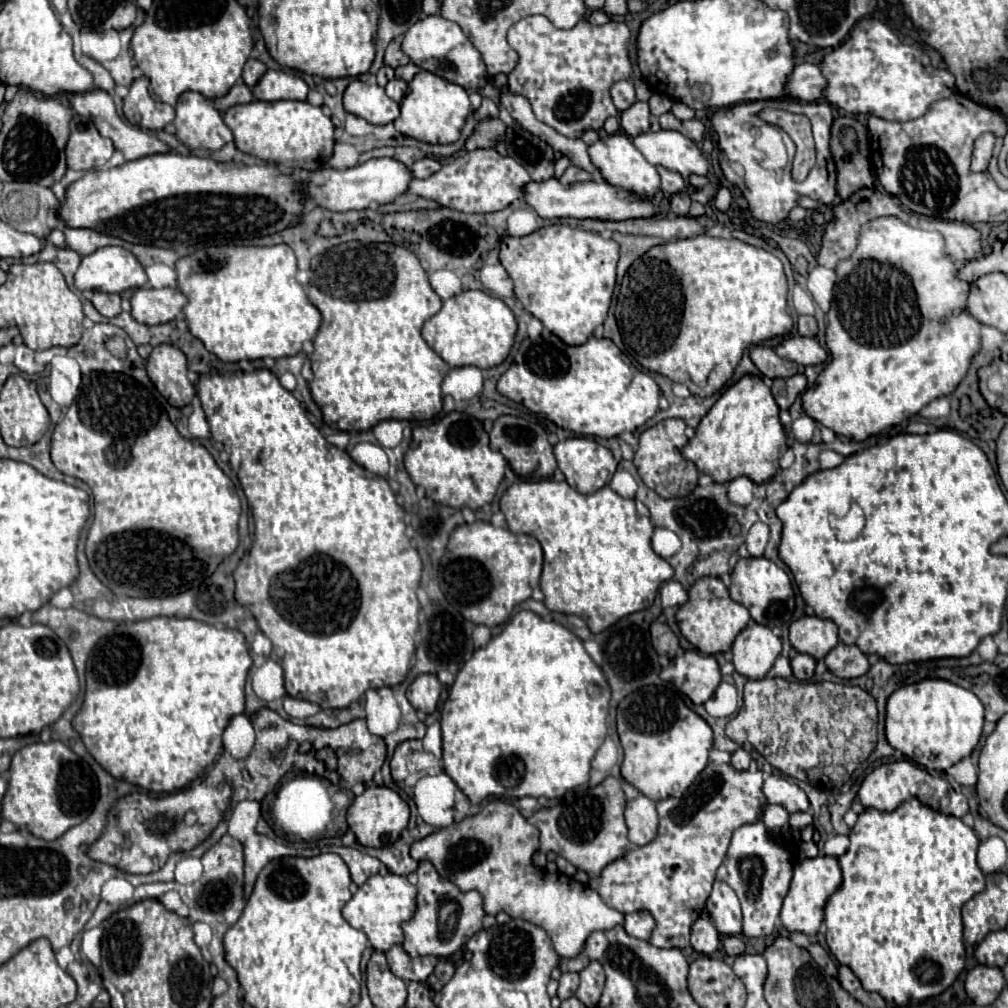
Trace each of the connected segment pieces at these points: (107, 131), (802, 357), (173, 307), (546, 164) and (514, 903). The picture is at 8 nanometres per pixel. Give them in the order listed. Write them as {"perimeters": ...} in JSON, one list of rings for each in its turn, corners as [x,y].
{"perimeters":[[[[95,88],[95,90],[85,92],[85,94],[69,94],[67,100],[71,102],[71,106],[73,106],[73,110],[77,114],[87,116],[99,128],[99,134],[101,136],[107,136],[115,144],[115,148],[125,156],[125,160],[137,160],[137,158],[159,154],[159,152],[171,152],[171,146],[167,146],[165,142],[161,142],[157,136],[151,136],[145,130],[123,122],[119,118],[119,114],[115,112],[115,104],[113,104],[113,100],[111,100],[111,96],[107,92]]],[[[791,336],[783,340],[775,352],[781,358],[787,358],[791,362],[809,366],[809,364],[821,364],[827,360],[827,352],[817,344],[815,338],[803,338],[803,336]]],[[[139,288],[131,298],[131,314],[137,322],[155,326],[175,320],[185,304],[187,298],[177,288]]],[[[515,122],[507,124],[505,148],[507,148],[507,154],[527,170],[531,180],[541,182],[553,176],[553,166],[555,166],[553,148],[541,142],[531,132],[519,128],[519,124]]],[[[493,800],[479,814],[467,816],[461,822],[451,824],[449,828],[441,828],[423,840],[417,840],[411,846],[411,856],[415,860],[433,862],[439,876],[451,880],[463,892],[479,890],[485,900],[483,904],[485,914],[495,916],[499,912],[507,912],[511,918],[521,918],[531,924],[539,924],[551,936],[553,948],[561,958],[575,958],[583,950],[583,944],[587,936],[591,936],[591,932],[611,930],[613,926],[623,924],[625,916],[615,908],[609,908],[595,890],[579,884],[575,878],[569,878],[565,874],[559,874],[559,878],[545,878],[545,870],[537,868],[533,870],[531,856],[535,854],[537,846],[539,846],[539,830],[531,826],[513,804],[507,804],[503,800]]]]}

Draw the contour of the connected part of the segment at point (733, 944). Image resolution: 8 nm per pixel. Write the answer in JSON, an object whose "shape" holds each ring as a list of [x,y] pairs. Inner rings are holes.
{"shape":[[[725,936],[723,938],[723,948],[729,956],[739,956],[745,952],[745,944],[741,940],[741,936]]]}

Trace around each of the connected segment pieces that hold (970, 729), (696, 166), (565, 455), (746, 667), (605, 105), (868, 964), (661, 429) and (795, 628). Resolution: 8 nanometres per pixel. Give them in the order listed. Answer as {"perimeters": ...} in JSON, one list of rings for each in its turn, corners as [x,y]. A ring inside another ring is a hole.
{"perimeters":[[[[923,680],[909,684],[891,694],[887,700],[885,720],[887,740],[895,750],[915,758],[915,750],[923,756],[917,758],[927,770],[945,772],[959,760],[967,758],[979,744],[983,732],[983,704],[971,692],[949,680]]],[[[675,130],[645,132],[633,138],[633,144],[643,152],[651,164],[661,164],[679,172],[683,178],[689,174],[707,174],[707,160],[693,140]]],[[[567,438],[559,442],[555,446],[555,458],[567,484],[581,494],[593,494],[609,484],[617,468],[611,450],[593,438]]],[[[751,622],[733,644],[733,664],[739,674],[751,680],[765,678],[781,654],[781,640],[771,628]]],[[[527,16],[509,28],[507,40],[519,54],[507,88],[525,96],[541,122],[553,126],[563,136],[579,138],[585,130],[603,128],[609,116],[617,116],[609,88],[613,82],[631,76],[629,28],[625,24],[591,26],[587,20],[579,20],[575,28],[559,30],[545,16]]],[[[917,798],[905,800],[899,808],[893,812],[879,812],[875,808],[867,808],[863,814],[859,814],[857,824],[851,828],[851,846],[849,850],[839,856],[841,872],[843,872],[843,882],[841,888],[827,900],[825,906],[825,924],[827,924],[827,947],[831,954],[837,958],[839,964],[849,966],[853,974],[861,980],[863,988],[869,992],[881,994],[889,1004],[893,1006],[905,1006],[911,1002],[925,1002],[929,998],[935,998],[943,994],[961,974],[965,968],[965,942],[963,942],[963,922],[961,922],[961,908],[967,900],[971,900],[975,894],[979,894],[985,888],[985,876],[977,866],[977,844],[979,838],[973,832],[973,828],[965,826],[961,818],[955,816],[945,816],[925,804],[921,804]]],[[[679,418],[663,420],[657,426],[647,428],[639,436],[639,450],[635,452],[633,462],[637,466],[637,472],[639,472],[641,480],[663,498],[689,496],[697,486],[699,472],[697,472],[695,464],[681,456],[681,450],[687,442],[689,442],[689,438],[685,436],[685,422],[679,420]]],[[[803,616],[789,626],[789,640],[797,652],[811,654],[821,660],[831,648],[839,644],[837,626],[833,620],[823,620],[817,616]]]]}

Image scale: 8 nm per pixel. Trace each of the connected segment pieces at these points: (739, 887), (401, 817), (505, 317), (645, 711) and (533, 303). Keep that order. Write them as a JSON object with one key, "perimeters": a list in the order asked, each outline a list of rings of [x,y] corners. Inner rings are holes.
{"perimeters":[[[[761,818],[755,824],[743,824],[733,832],[727,856],[723,858],[717,870],[717,880],[727,882],[735,890],[741,902],[743,936],[763,938],[773,932],[775,920],[779,918],[779,910],[793,876],[793,866],[789,856],[791,854],[785,848],[785,844],[779,838],[773,838],[769,834]]],[[[373,784],[361,796],[357,796],[353,800],[353,804],[347,808],[347,822],[349,822],[349,828],[355,832],[359,844],[371,846],[371,848],[389,846],[407,828],[409,806],[395,790],[391,790],[387,786],[375,786]]],[[[467,290],[443,302],[441,310],[423,326],[425,342],[451,366],[493,368],[505,362],[517,334],[517,320],[509,306],[481,290]]],[[[647,686],[623,698],[617,708],[617,732],[625,752],[621,764],[623,778],[655,802],[669,796],[683,796],[693,780],[699,776],[699,772],[707,766],[709,750],[713,746],[711,726],[683,702],[679,690],[669,686]]],[[[551,224],[523,238],[503,238],[499,260],[509,272],[515,286],[515,296],[523,304],[523,308],[539,318],[543,326],[559,336],[565,344],[585,344],[593,330],[603,324],[615,290],[615,268],[619,260],[619,244],[615,240],[605,240],[597,232],[585,232],[567,224]]]]}

